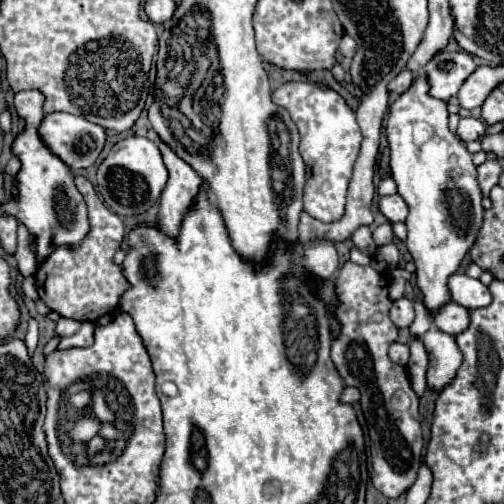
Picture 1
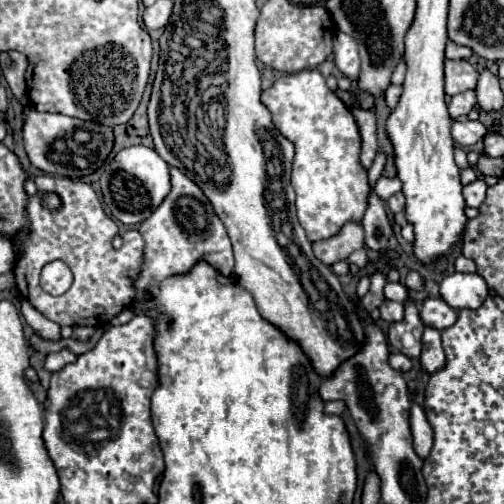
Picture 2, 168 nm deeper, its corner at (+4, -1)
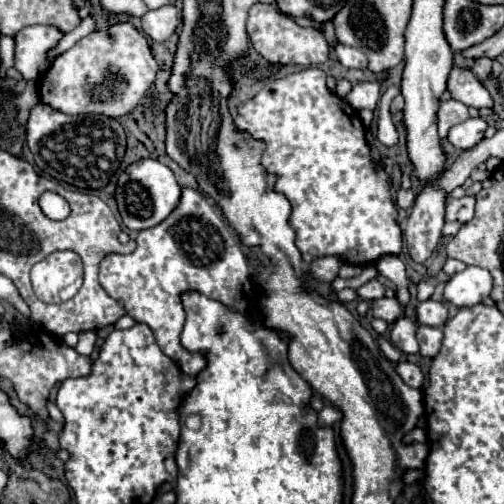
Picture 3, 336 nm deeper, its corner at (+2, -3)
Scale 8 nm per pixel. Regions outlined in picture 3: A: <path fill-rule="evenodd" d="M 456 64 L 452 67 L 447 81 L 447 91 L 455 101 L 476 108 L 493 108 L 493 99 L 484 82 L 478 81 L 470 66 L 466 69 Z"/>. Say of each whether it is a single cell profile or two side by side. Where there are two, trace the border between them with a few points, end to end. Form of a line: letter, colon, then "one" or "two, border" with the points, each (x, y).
A: one

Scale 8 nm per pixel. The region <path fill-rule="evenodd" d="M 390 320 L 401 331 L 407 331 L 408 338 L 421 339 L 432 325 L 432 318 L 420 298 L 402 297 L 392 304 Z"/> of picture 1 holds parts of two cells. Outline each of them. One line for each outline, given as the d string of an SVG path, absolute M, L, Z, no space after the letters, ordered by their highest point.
M402 297L393 302L389 315L398 329L407 331L415 319L414 298Z
M414 298L415 319L407 330L408 338L421 339L432 325L432 318L420 298Z

